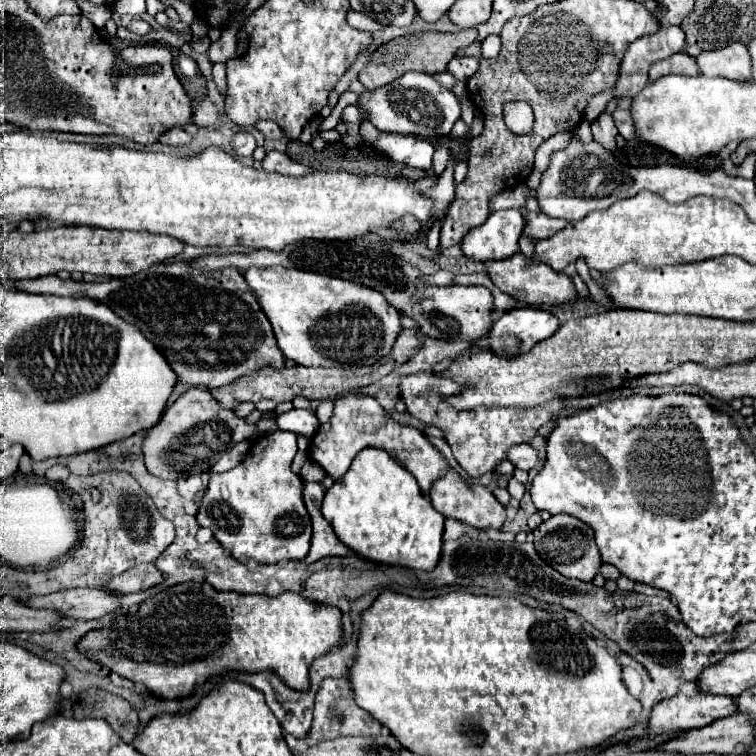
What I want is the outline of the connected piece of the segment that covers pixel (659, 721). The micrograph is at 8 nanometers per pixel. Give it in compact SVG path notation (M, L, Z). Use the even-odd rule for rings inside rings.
M677 694L655 704L649 716L647 734L671 734L701 728L717 718L731 716L733 712L737 712L737 708L729 696Z

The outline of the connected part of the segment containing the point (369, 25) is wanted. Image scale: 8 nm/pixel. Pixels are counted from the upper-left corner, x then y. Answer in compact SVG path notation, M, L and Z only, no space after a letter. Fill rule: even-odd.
M349 10L349 14L347 14L347 22L349 22L349 26L359 28L359 30L367 30L367 32L377 32L377 30L385 28L383 24L375 22L373 18L369 18L365 14L359 14L359 12L353 12L353 10Z

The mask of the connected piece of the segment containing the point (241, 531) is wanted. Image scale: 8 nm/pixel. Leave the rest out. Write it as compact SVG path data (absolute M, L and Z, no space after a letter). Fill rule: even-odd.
M277 430L259 436L239 466L221 474L211 474L197 522L209 528L243 564L249 558L259 564L301 560L309 552L311 520L303 504L303 480L291 472L295 454L297 434Z

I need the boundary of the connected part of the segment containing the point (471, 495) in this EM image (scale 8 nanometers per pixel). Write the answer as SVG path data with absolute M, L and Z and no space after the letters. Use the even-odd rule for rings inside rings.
M449 470L447 476L443 480L437 480L431 486L431 504L437 512L441 512L445 518L453 518L459 520L463 524L469 524L473 528L479 530L487 530L487 528L501 528L505 522L505 506L493 496L491 486L483 486L483 484L475 484L475 482L467 482L463 480L457 472Z

